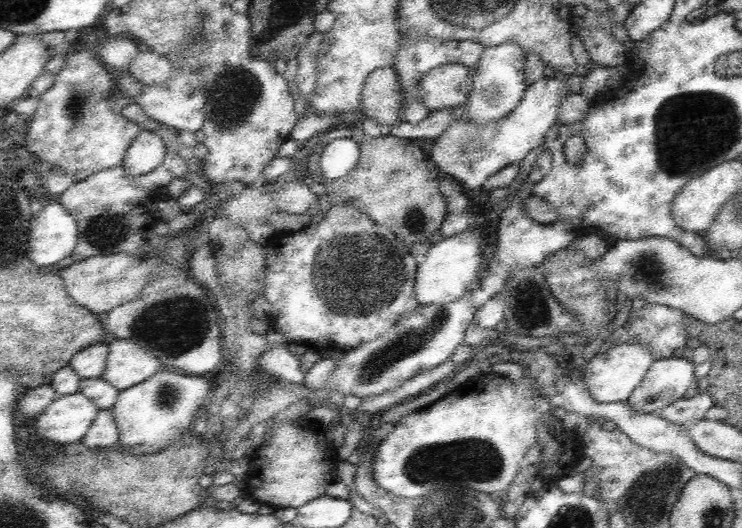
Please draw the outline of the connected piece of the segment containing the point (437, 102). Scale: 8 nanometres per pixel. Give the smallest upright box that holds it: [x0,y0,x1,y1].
[418,63,475,111]

